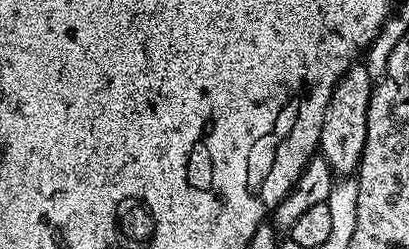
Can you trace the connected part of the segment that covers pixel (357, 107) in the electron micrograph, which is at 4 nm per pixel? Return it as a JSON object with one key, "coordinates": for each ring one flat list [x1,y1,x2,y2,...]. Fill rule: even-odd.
{"coordinates":[[356,62,343,74,334,88,319,137,318,153,327,161,331,173,336,176,351,176,359,169,365,152,369,104,374,90,374,79,369,76,366,65]]}

